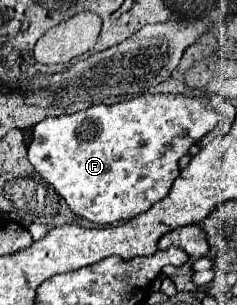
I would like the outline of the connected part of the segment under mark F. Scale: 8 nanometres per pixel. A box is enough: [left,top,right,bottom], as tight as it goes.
[28,93,220,225]

